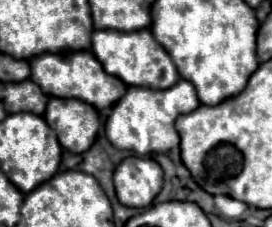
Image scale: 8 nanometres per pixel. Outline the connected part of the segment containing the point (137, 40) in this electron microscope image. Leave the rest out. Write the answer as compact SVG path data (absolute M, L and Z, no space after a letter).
M98 30L92 34L92 52L94 56L98 56L106 72L110 72L112 76L118 76L126 86L166 90L174 86L180 78L168 52L154 40L150 30L136 30L136 32Z

